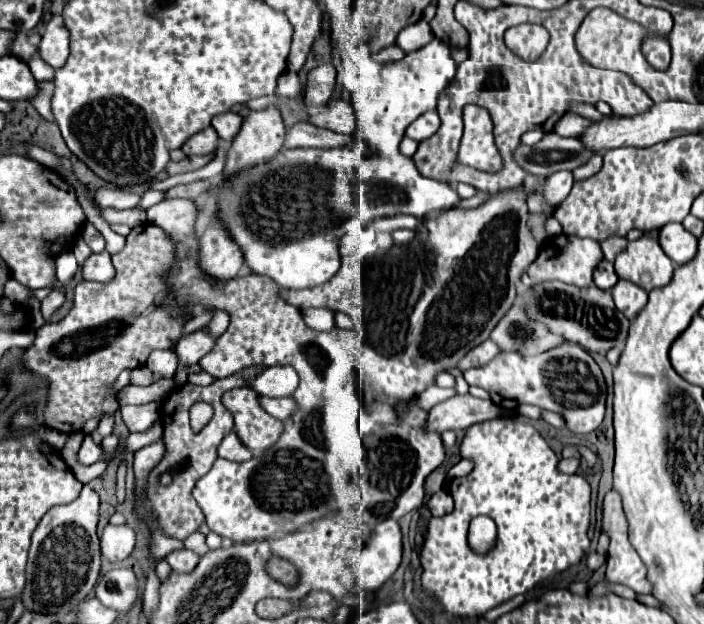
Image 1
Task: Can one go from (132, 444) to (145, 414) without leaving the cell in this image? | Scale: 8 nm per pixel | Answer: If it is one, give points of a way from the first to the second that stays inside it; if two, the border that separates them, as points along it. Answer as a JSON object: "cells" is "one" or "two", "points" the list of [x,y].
{"cells":"two","points":[[131,432],[146,431],[146,429],[149,429],[152,426],[152,423],[154,423],[154,421],[159,420]]}

